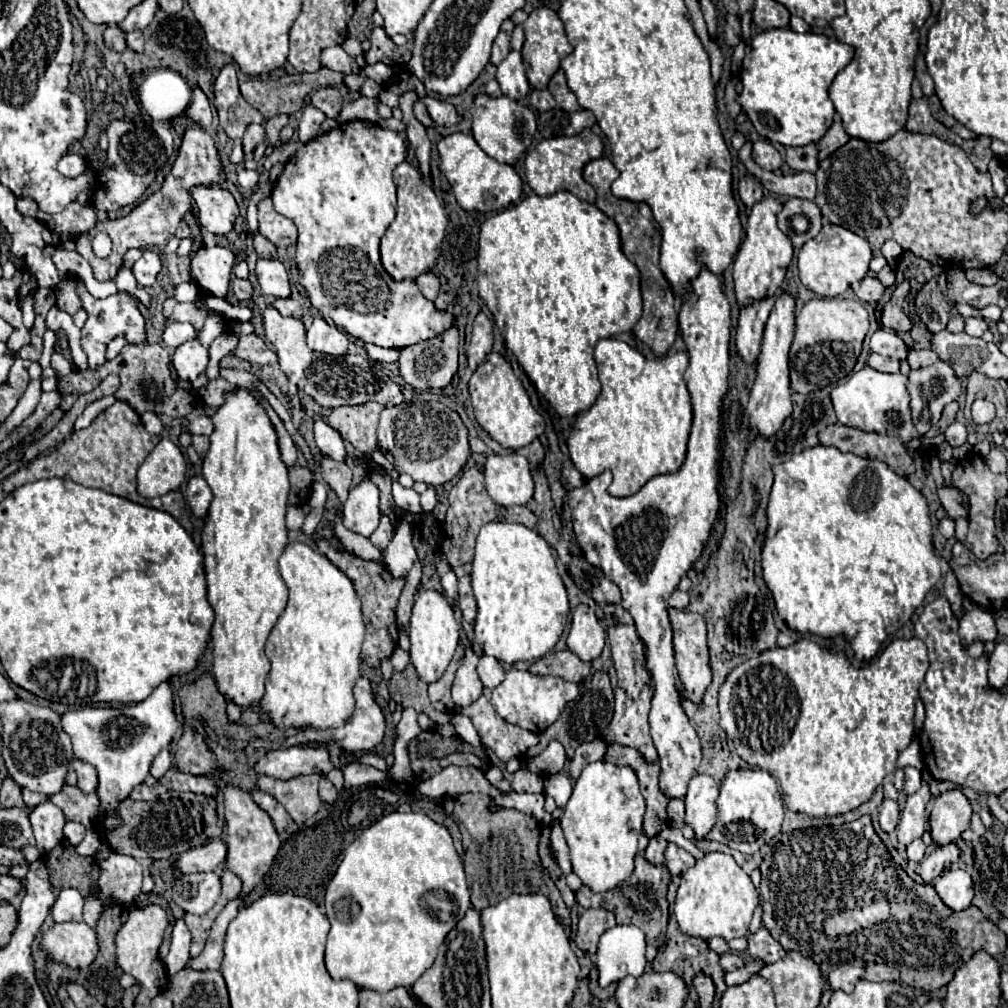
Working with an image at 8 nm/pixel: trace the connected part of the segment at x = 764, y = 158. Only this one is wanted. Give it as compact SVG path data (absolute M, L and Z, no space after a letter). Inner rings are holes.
M756 140L752 156L754 156L754 162L764 170L778 170L782 166L780 152L768 140Z

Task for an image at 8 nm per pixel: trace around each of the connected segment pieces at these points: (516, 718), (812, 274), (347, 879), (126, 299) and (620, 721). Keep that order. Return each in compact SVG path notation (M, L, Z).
M510 670L506 672L504 682L492 690L490 702L506 722L518 724L520 728L530 730L534 734L542 734L542 730L546 730L560 718L564 706L570 700L576 700L578 696L580 696L580 684L554 676L538 676L528 670Z
M826 222L820 234L810 242L806 242L798 254L800 280L808 290L824 298L834 298L838 294L844 294L854 282L860 282L866 276L870 260L872 260L872 246L866 242L866 238L842 226Z
M392 812L382 816L376 824L372 824L368 830L364 830L344 852L344 858L336 870L336 874L332 876L328 888L326 888L326 916L332 924L332 930L328 934L328 942L326 942L326 968L330 972L330 976L334 980L342 980L348 978L352 980L356 986L360 988L370 988L374 992L390 992L398 986L406 986L410 988L432 964L438 952L438 946L444 942L446 934L458 924L458 920L464 918L464 914L470 908L470 890L466 884L466 876L464 876L464 868L462 868L462 858L458 856L454 844L452 844L452 836L450 832L436 824L434 820L430 820L426 814L418 814L418 812L408 812L408 814L400 814L400 812Z
M76 280L76 292L82 300L82 308L88 312L88 320L82 328L82 348L88 354L88 368L100 368L106 362L106 358L104 358L106 346L114 338L124 336L128 344L140 344L146 338L146 328L144 328L146 320L138 310L138 300L134 296L130 296L128 292L118 292L114 296L98 300L86 290L84 282L80 282L80 280Z
M650 684L644 686L640 698L632 700L630 696L626 696L622 688L614 686L614 696L616 696L614 716L608 728L604 730L604 740L608 744L618 742L624 746L634 746L642 752L642 756L648 762L658 762L658 752L654 748L650 724L648 724L648 712L650 712L654 688Z

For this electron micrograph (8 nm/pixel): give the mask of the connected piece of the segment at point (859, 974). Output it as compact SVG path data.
M854 959L847 963L836 966L830 974L828 974L828 984L834 990L844 990L844 992L852 992L856 982L862 980L865 973L865 963L860 959Z

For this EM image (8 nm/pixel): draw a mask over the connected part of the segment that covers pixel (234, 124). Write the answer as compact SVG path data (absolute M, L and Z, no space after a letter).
M228 64L222 68L214 84L214 96L216 96L214 106L220 116L220 126L226 130L226 134L232 140L240 140L246 126L252 123L265 124L262 114L242 98L238 90L234 64Z

